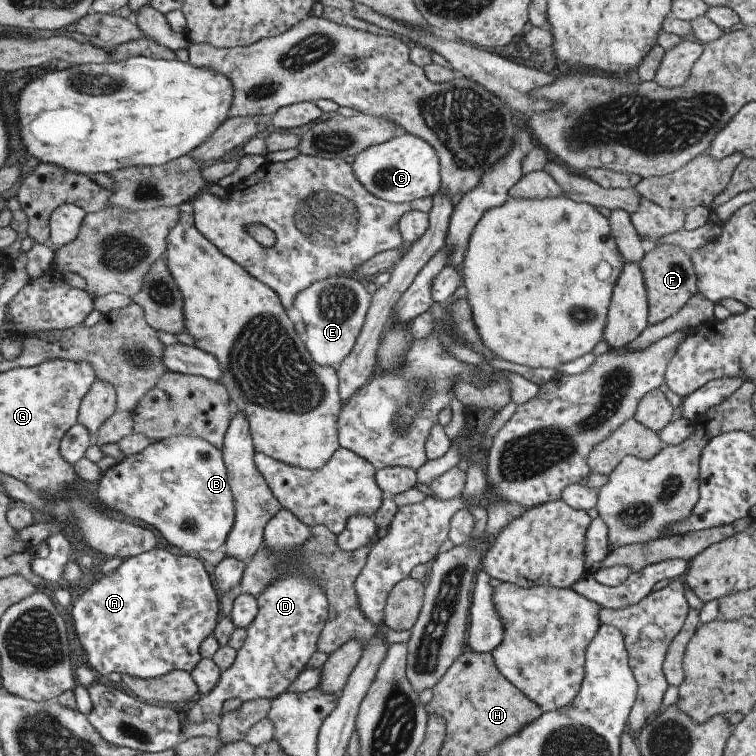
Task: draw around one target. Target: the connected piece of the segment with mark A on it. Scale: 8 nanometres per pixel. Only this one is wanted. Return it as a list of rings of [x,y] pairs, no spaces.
[[[153,547],[151,550],[133,556],[133,558],[127,558],[127,560],[121,561],[116,569],[112,570],[111,573],[103,575],[102,580],[94,581],[92,585],[89,586],[89,589],[85,590],[84,593],[77,598],[75,607],[69,614],[69,618],[75,618],[74,628],[77,638],[81,648],[86,652],[85,660],[87,660],[87,666],[93,670],[95,677],[105,677],[111,674],[111,672],[117,672],[117,674],[129,675],[138,679],[150,679],[160,677],[169,671],[177,669],[187,671],[188,673],[190,672],[201,657],[198,651],[199,645],[207,636],[212,634],[221,612],[219,608],[220,596],[211,585],[211,581],[209,581],[209,576],[207,575],[207,568],[203,567],[201,561],[197,556],[187,554],[175,556],[175,554],[171,554],[171,552],[167,552],[167,550],[163,548]]]

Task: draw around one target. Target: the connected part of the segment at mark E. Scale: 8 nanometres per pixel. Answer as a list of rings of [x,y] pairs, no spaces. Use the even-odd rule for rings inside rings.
[[[331,277],[321,282],[313,282],[311,286],[295,294],[293,312],[290,315],[303,323],[304,346],[315,364],[337,370],[343,358],[353,350],[371,302],[372,294],[367,292],[366,288],[366,281]]]

